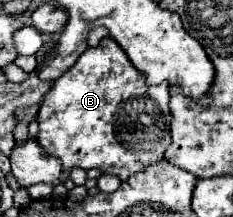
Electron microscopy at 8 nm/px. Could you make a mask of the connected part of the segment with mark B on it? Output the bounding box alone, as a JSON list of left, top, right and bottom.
[38,38,172,180]

